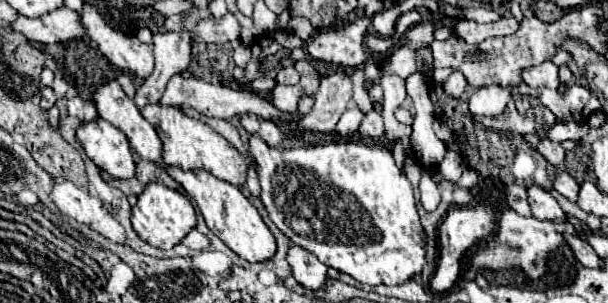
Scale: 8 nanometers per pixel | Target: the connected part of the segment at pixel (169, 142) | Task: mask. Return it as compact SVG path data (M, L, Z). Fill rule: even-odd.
M149 104L141 110L143 118L157 130L161 142L163 142L163 162L171 166L179 166L183 170L195 170L203 168L215 174L217 178L231 182L233 186L241 188L247 178L247 162L233 146L227 144L225 138L215 134L205 122L195 120L187 114L183 114L181 108L175 106L161 106L161 104Z

